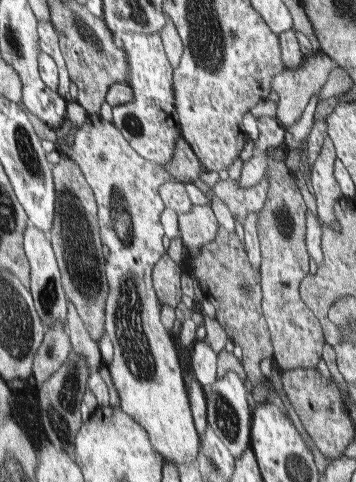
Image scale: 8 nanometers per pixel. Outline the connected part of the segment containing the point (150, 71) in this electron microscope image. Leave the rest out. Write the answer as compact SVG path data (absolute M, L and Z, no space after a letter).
M125 32L121 34L121 39L129 61L127 84L131 85L134 100L112 108L112 122L143 158L163 166L167 161L171 161L175 145L179 142L179 135L183 136L181 124L176 118L177 109L174 106L174 68L167 59L160 32L155 34Z

